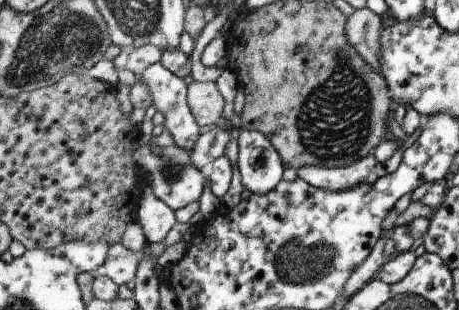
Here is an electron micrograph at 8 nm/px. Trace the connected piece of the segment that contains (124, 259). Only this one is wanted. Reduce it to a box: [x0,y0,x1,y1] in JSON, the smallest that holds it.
[100,244,140,285]

